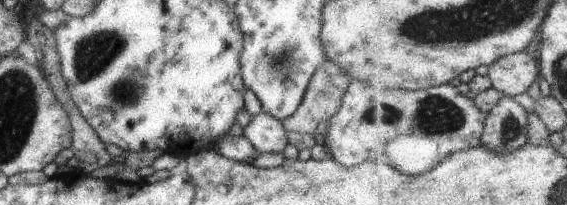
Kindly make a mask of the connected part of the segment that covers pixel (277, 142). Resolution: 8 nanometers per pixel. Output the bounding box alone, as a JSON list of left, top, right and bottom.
[242,111,287,154]

